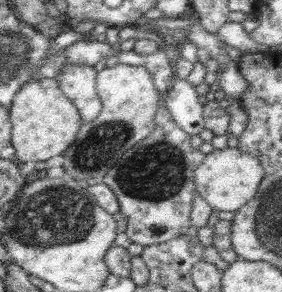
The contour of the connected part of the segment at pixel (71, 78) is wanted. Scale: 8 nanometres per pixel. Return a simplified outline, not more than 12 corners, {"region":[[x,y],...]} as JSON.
{"region":[[66,63],[53,79],[84,123],[102,110],[94,67]]}

